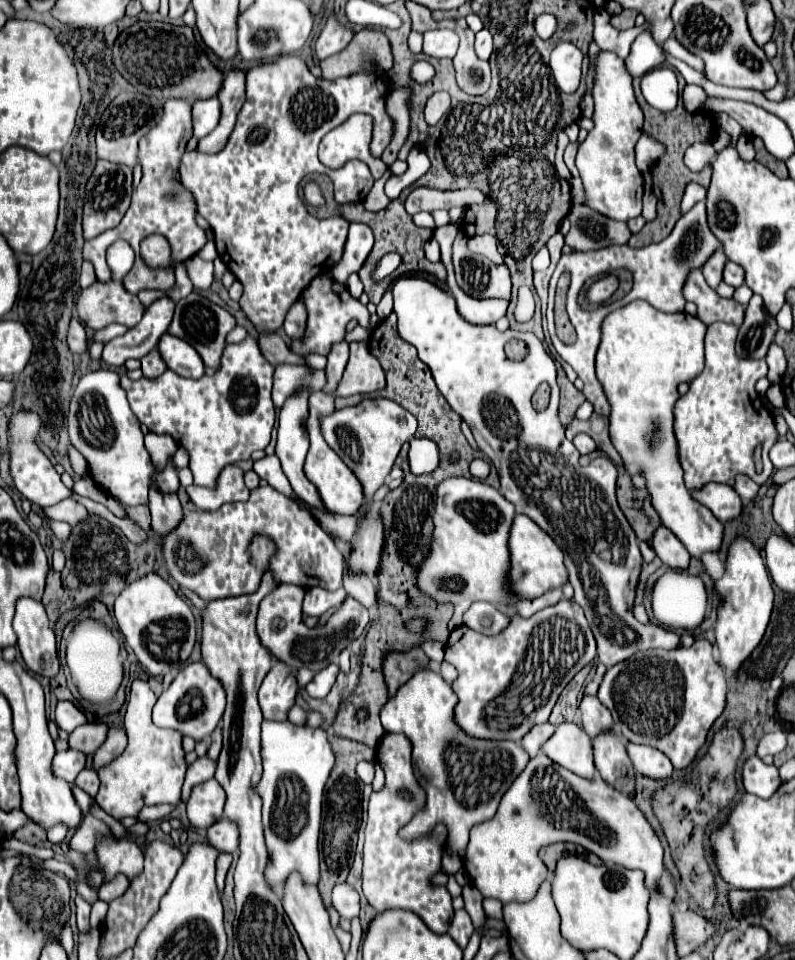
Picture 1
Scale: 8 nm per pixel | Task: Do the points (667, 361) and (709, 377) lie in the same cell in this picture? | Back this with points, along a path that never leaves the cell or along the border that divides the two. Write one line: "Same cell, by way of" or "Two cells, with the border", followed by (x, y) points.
Two cells, with the border (689, 383), (690, 380), (693, 380), (705, 368), (705, 337), (707, 334), (707, 325)

